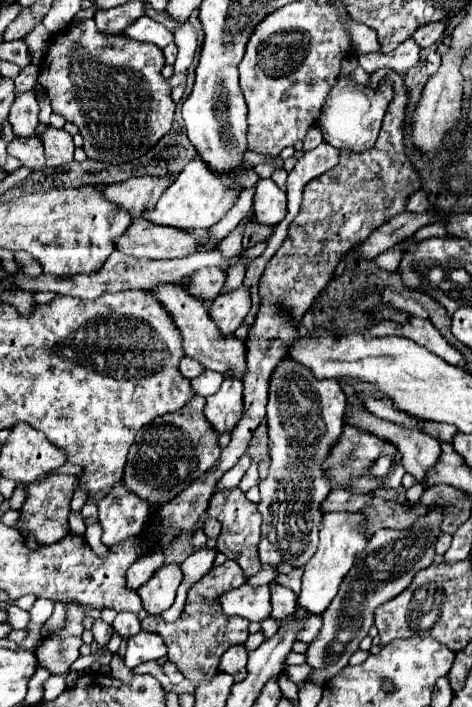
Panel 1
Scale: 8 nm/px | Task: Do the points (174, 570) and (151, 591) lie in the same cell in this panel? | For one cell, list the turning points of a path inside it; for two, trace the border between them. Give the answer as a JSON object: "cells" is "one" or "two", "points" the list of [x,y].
{"cells":"one","points":[[161,594]]}

